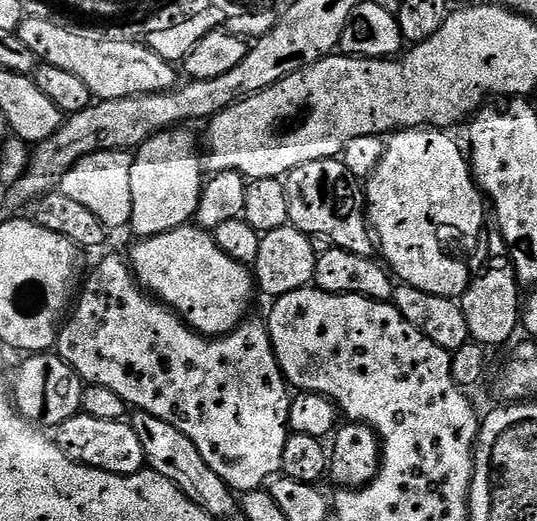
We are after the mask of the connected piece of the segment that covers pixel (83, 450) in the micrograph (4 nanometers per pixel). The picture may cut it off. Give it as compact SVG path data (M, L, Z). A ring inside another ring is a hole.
M77 415L54 429L53 439L73 462L118 476L132 476L144 471L147 459L141 450L141 441L126 419L106 420Z

